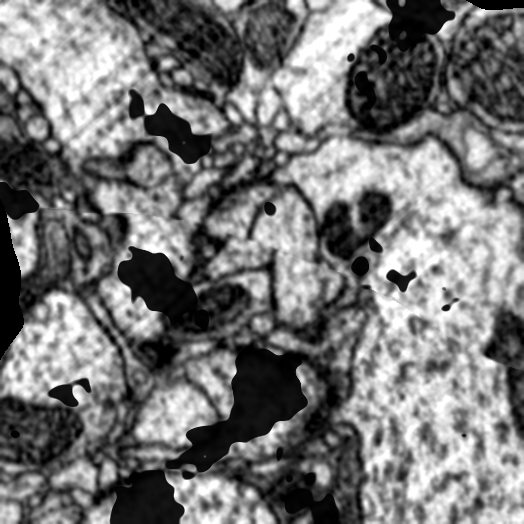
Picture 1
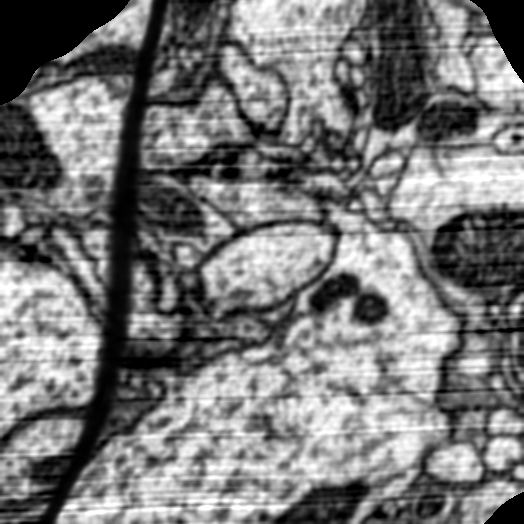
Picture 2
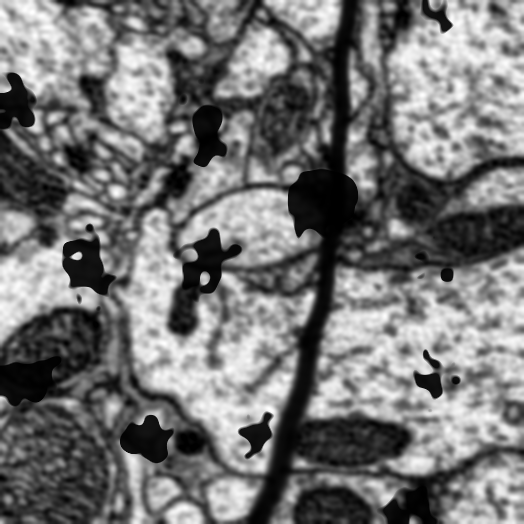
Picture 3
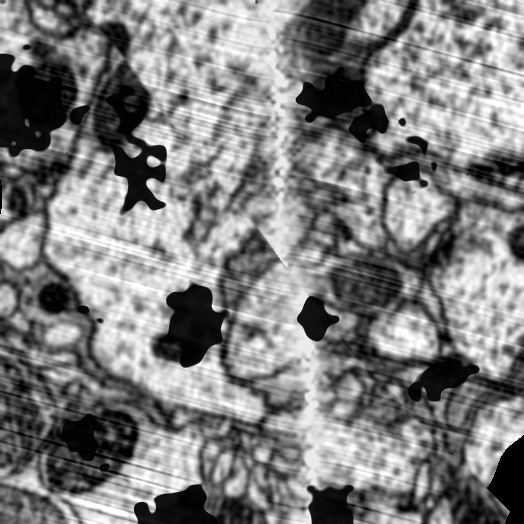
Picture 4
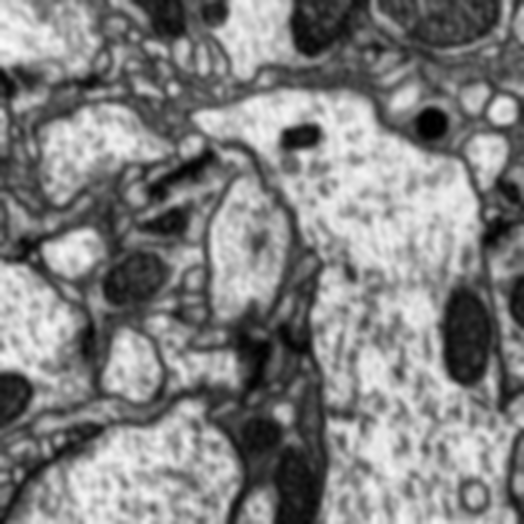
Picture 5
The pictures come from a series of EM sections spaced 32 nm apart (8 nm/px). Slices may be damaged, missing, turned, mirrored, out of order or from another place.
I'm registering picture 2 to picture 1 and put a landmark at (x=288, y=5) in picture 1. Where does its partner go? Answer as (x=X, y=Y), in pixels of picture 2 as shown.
(x=484, y=120)

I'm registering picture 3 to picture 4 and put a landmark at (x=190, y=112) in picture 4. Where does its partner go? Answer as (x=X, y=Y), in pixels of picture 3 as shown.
(x=355, y=338)

